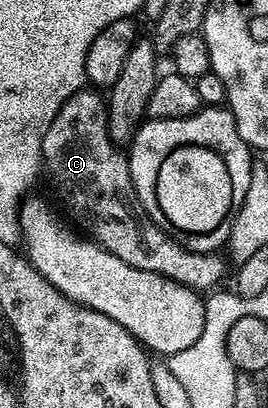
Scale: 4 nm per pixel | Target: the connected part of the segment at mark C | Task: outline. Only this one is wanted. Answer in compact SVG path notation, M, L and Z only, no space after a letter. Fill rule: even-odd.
M80 90L72 94L63 103L61 110L57 110L49 130L45 130L43 135L41 168L45 176L47 172L51 179L52 190L59 195L59 200L67 207L68 214L88 232L84 233L106 252L121 258L121 262L137 270L161 274L173 282L184 284L186 288L194 288L200 294L214 289L218 285L215 283L223 276L223 264L218 260L218 255L210 252L190 252L184 244L178 244L165 230L158 228L153 218L149 218L131 181L128 157L119 153L122 151L112 142L111 135L107 132L106 99L98 91L87 91Z

